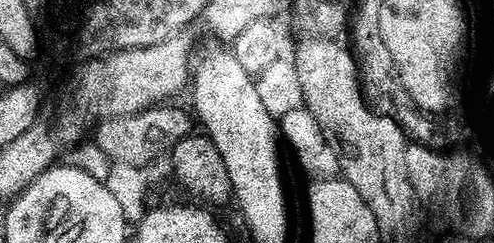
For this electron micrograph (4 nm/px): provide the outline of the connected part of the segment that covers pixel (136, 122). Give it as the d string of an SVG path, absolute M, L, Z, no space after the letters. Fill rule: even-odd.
M174 103L155 105L153 109L145 109L127 117L110 117L101 121L93 130L92 138L94 137L95 143L98 144L99 151L107 157L107 162L116 165L147 165L173 149L180 139L190 136L191 114L187 113L177 109Z

